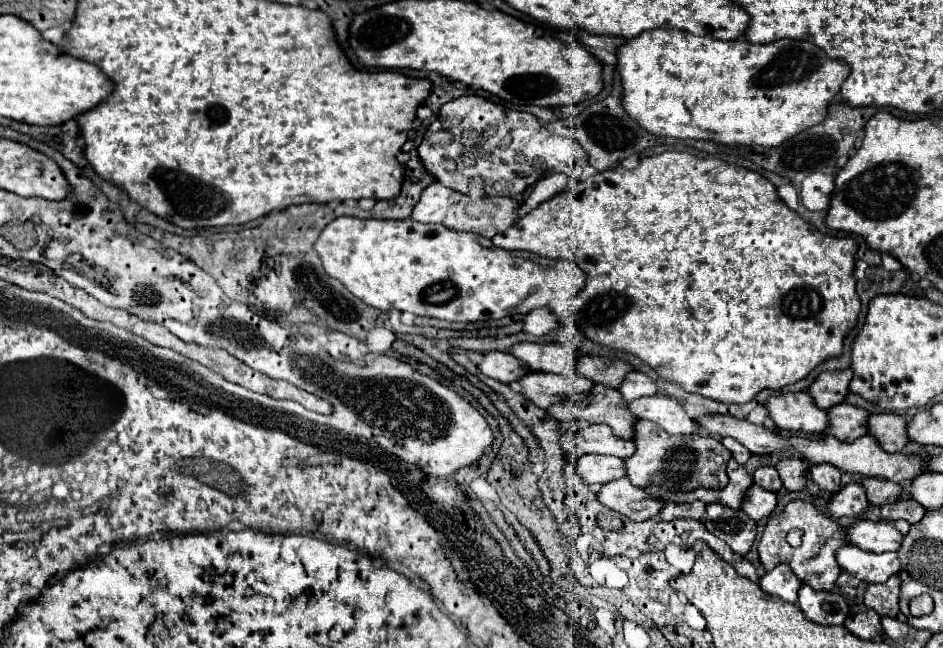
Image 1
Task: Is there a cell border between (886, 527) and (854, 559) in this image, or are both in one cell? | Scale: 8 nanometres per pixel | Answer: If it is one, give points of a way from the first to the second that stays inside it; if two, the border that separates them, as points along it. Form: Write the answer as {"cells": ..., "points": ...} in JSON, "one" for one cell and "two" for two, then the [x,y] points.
{"cells":"two","points":[[846,544],[856,546],[858,549],[864,550],[865,552],[875,554],[884,554],[885,552],[896,551]]}

